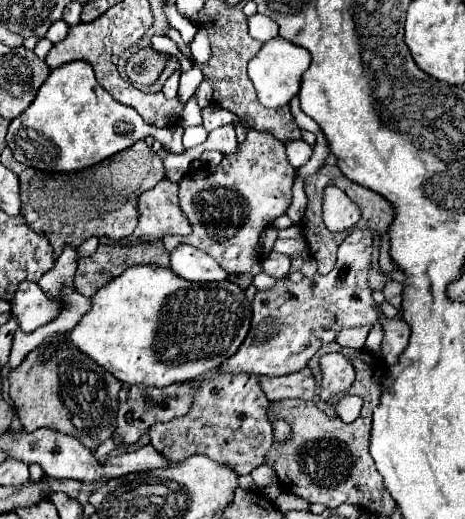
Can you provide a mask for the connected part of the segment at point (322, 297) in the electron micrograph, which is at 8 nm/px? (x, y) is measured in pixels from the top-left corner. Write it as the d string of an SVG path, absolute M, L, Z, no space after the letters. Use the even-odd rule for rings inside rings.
M353 229L345 241L339 245L337 251L337 263L331 273L327 275L311 275L305 277L301 283L293 283L291 279L281 279L277 281L271 289L257 291L253 299L253 321L247 339L243 345L237 349L233 357L229 357L225 363L221 363L213 373L223 371L223 373L255 373L255 375L269 375L269 377L279 377L287 373L301 371L307 367L307 361L319 351L323 343L331 343L343 327L357 327L357 325L375 325L379 323L379 311L377 303L371 297L371 289L367 285L367 273L371 267L371 231L361 231Z

